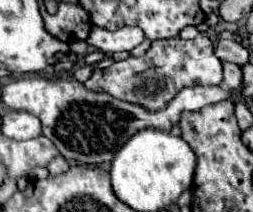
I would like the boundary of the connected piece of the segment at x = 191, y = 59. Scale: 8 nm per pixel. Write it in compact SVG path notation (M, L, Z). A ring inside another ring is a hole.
M199 35L191 41L173 37L169 41L155 41L151 49L141 57L129 57L125 61L113 63L109 69L93 71L85 81L87 89L109 93L123 101L133 101L145 105L149 111L163 109L167 101L175 97L177 91L189 85L221 85L223 83L223 65L213 53L213 43L209 37Z

